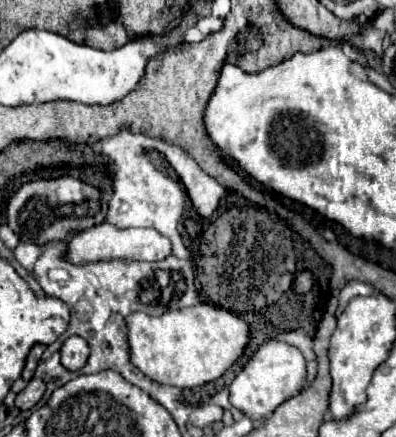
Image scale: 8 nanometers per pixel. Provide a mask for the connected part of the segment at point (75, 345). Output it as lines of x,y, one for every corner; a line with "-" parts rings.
70,336
60,348
60,362
66,370
76,372
84,368
84,364
88,362
88,354
90,354
88,342
80,336

